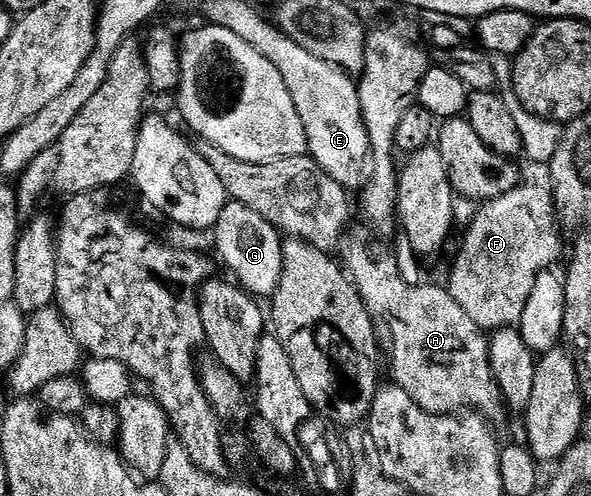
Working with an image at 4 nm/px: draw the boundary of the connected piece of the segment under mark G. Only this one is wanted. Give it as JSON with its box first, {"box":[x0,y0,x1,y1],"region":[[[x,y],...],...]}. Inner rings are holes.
{"box":[212,200,282,299],"region":[[[233,200],[227,201],[220,212],[218,223],[212,228],[214,246],[222,257],[222,262],[231,270],[233,281],[241,286],[247,294],[259,299],[269,299],[278,290],[282,275],[282,243],[280,231],[264,216],[252,212],[244,204]],[[262,297],[262,298],[261,298]]]}

